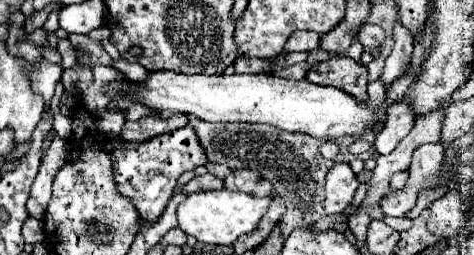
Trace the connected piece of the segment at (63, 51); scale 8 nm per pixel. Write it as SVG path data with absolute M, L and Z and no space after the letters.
M68 37L59 40L57 50L62 56L61 67L63 68L63 71L75 65L75 50L69 42Z

